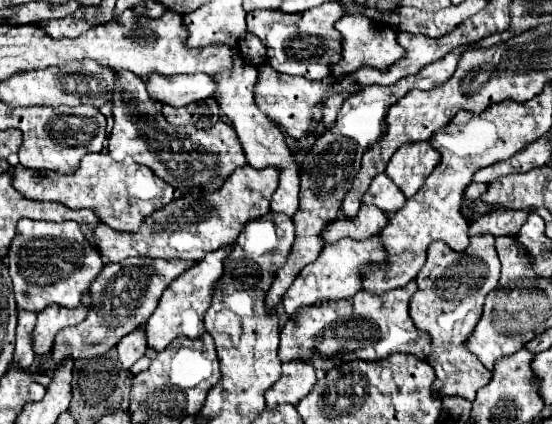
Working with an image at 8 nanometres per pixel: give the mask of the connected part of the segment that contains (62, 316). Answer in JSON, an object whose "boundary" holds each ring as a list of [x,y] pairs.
{"boundary":[[[88,293],[82,297],[82,303],[76,309],[66,309],[50,305],[38,313],[38,323],[34,329],[34,351],[36,355],[48,355],[54,343],[54,337],[60,329],[78,325],[88,313]]]}

